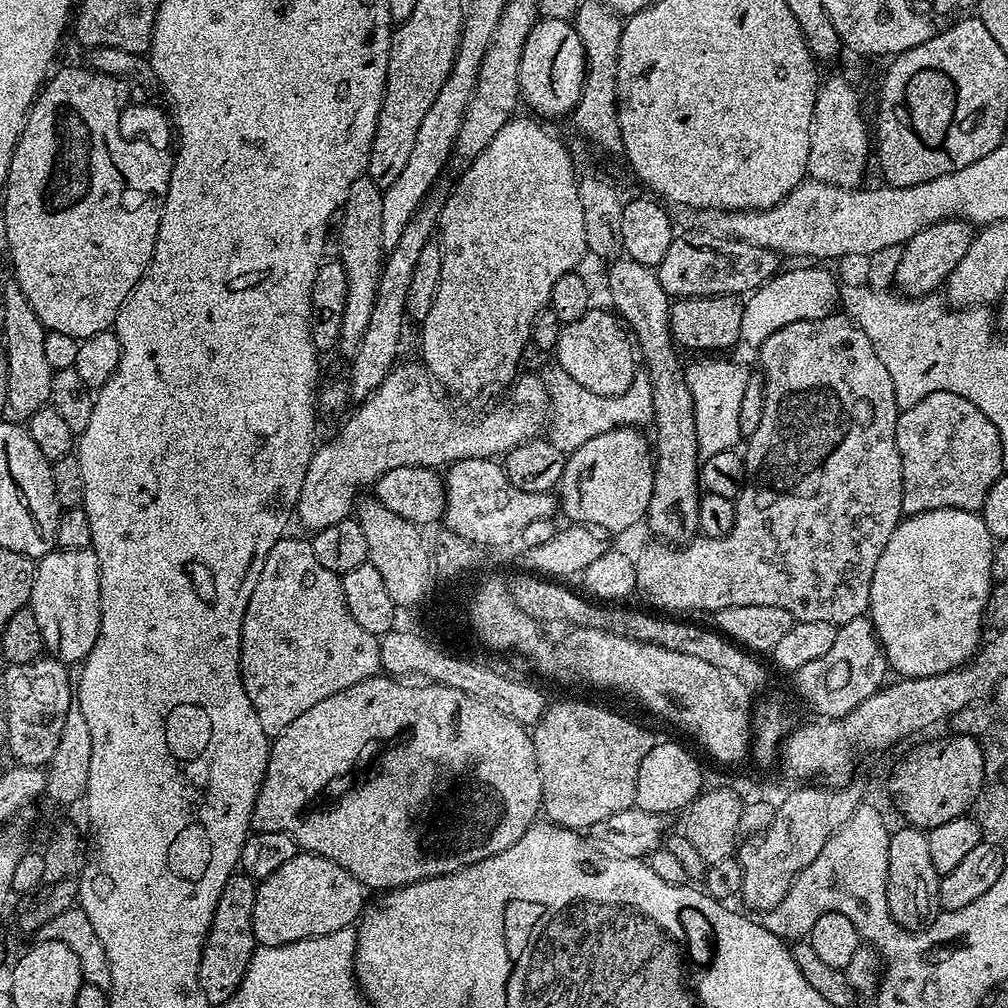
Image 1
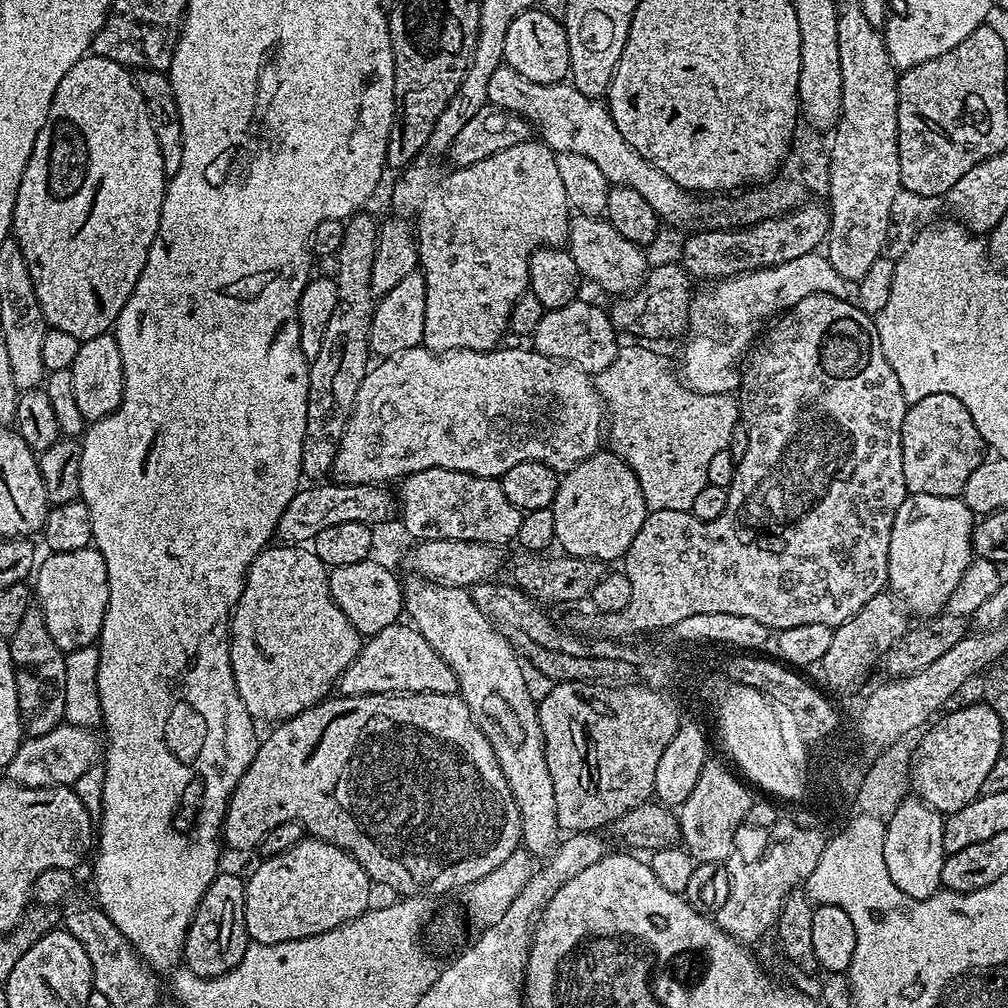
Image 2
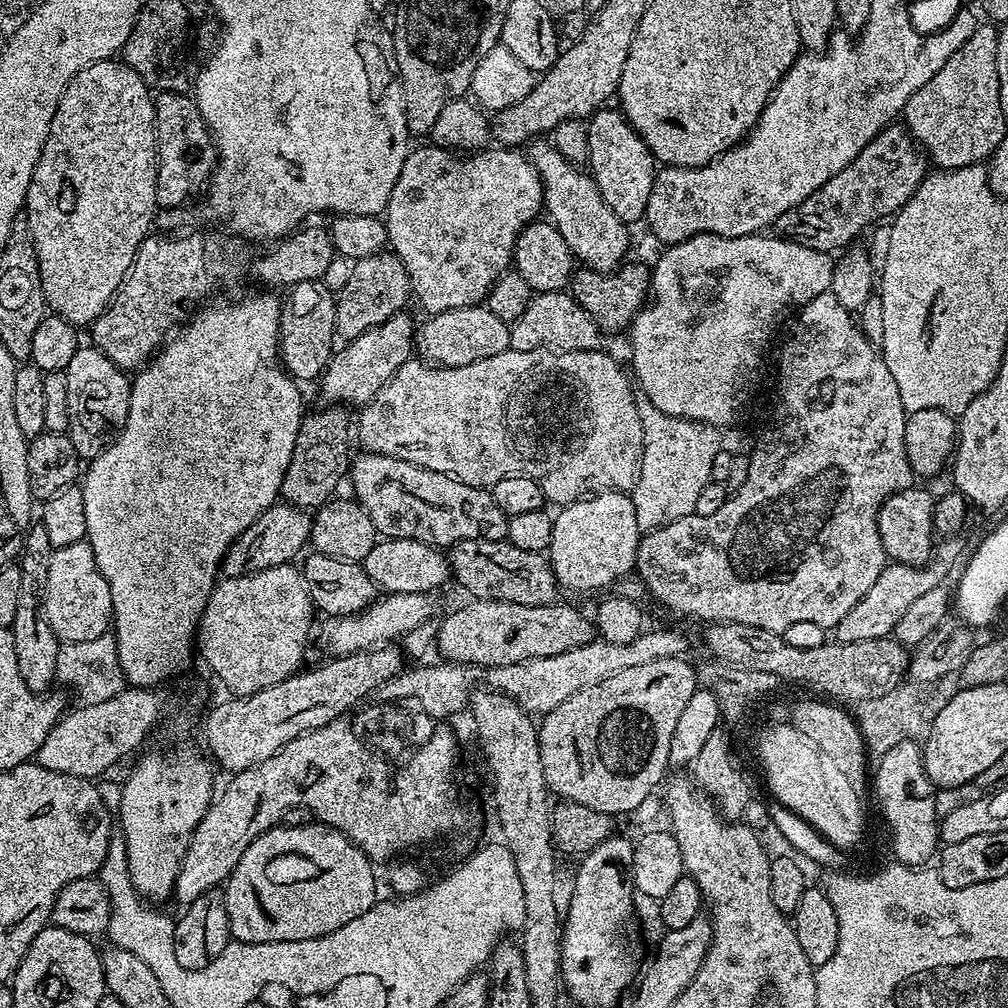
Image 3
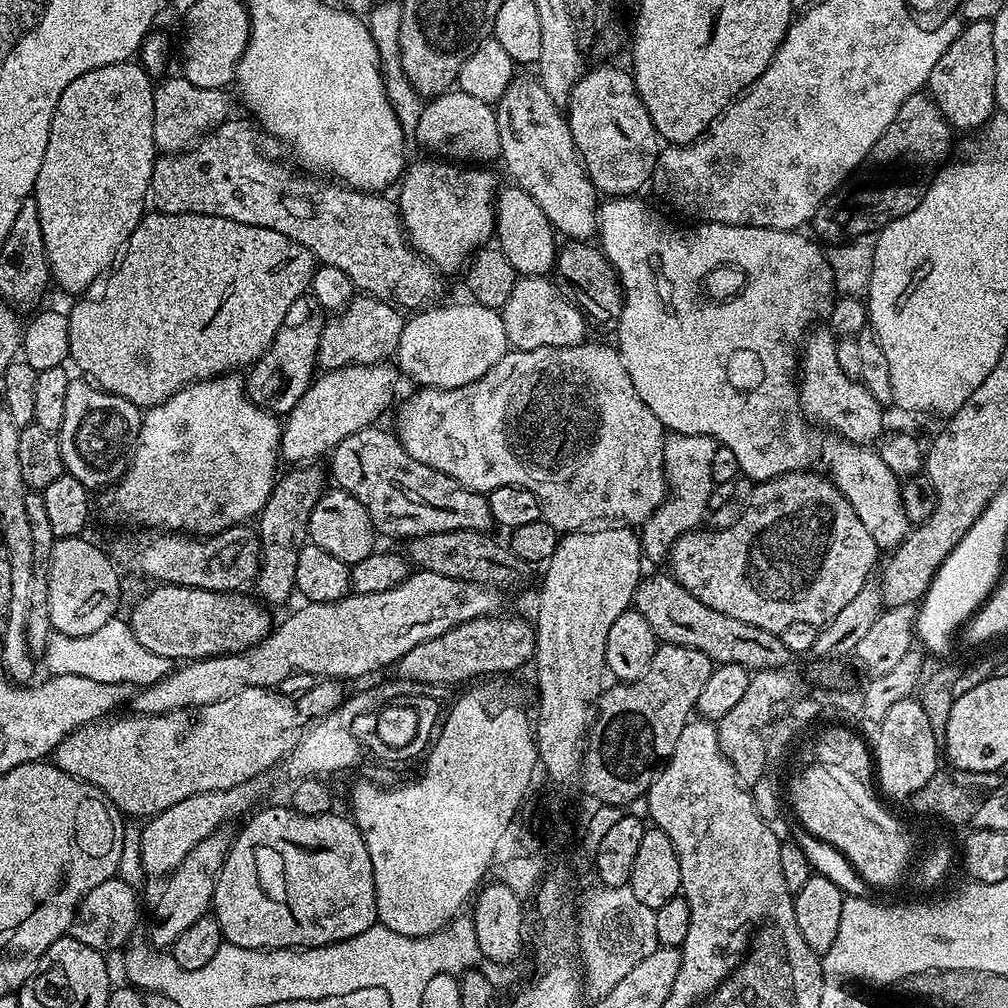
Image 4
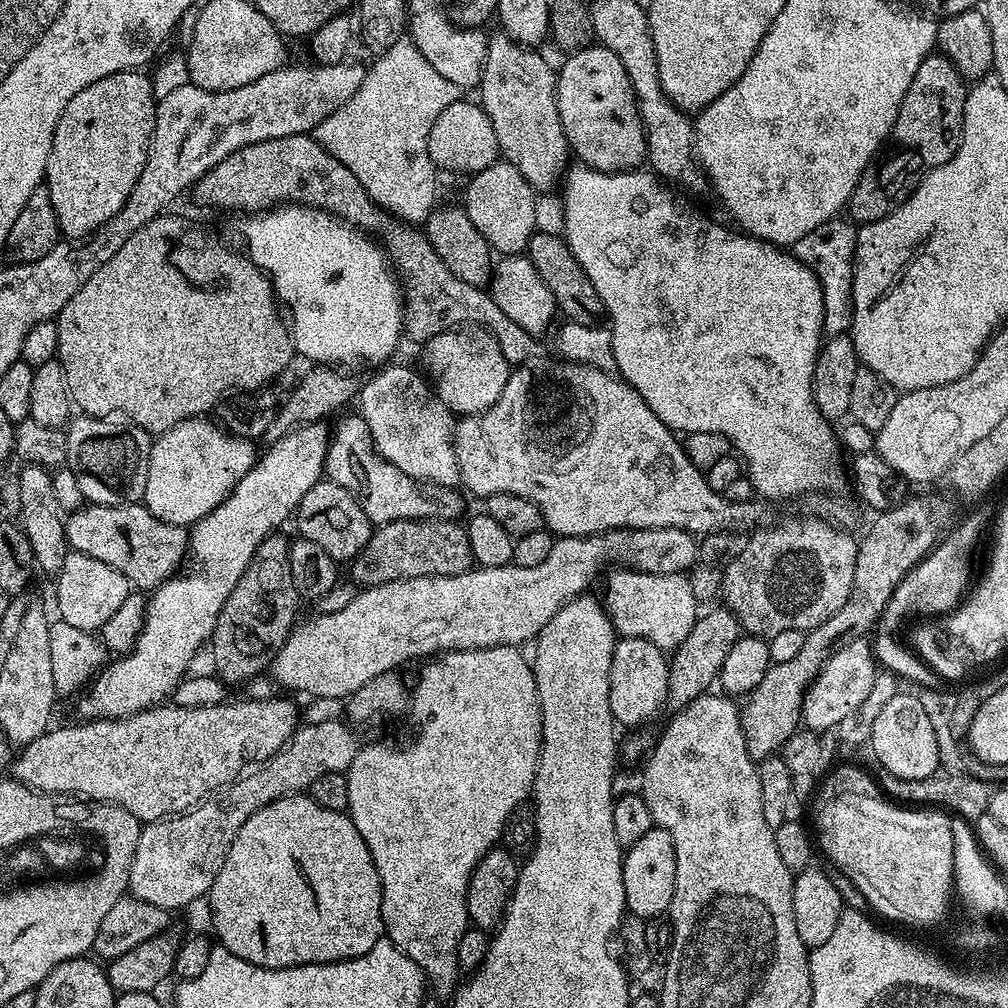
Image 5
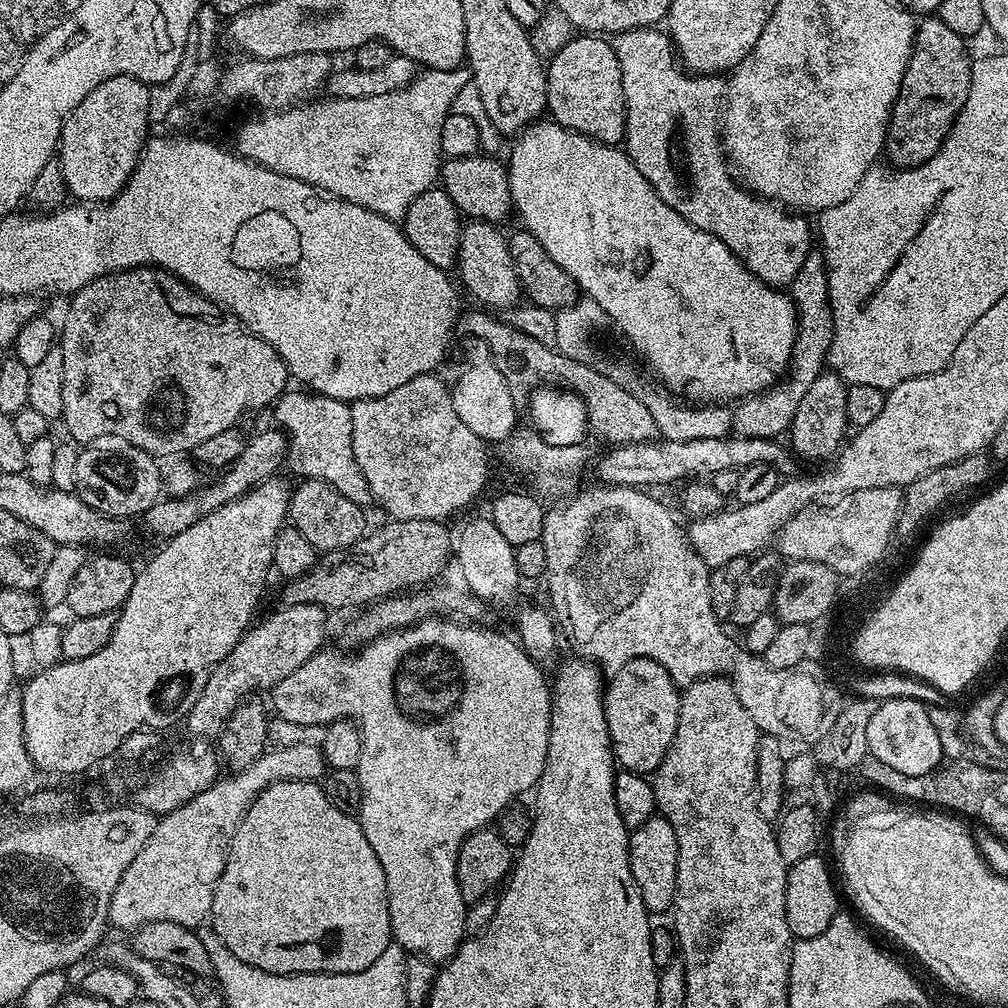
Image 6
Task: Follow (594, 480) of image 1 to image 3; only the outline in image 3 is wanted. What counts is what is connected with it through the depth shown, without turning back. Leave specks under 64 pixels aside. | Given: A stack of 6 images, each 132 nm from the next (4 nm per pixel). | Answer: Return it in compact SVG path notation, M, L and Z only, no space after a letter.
M609 490L585 496L573 504L561 507L554 516L554 538L550 538L547 557L556 574L557 585L572 592L596 592L624 579L635 569L636 551L641 538L638 518L631 495L624 490Z

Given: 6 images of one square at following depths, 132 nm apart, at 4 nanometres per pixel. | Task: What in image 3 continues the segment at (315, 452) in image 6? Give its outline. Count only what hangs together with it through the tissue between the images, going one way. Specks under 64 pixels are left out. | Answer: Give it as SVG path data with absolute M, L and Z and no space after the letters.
M364 452L350 464L354 498L370 514L381 537L417 540L441 550L460 540L502 540L508 534L508 517L498 510L491 491L466 486L453 476L435 472L398 458Z

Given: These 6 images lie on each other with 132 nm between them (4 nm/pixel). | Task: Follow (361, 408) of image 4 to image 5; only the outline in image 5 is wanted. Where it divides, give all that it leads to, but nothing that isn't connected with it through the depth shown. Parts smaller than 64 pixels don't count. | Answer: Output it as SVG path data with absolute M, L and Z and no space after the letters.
M324 422L305 424L279 437L268 453L261 455L252 469L238 482L238 486L210 514L197 520L190 528L188 550L192 569L188 576L177 574L160 585L147 597L144 609L144 630L136 639L135 646L127 656L113 659L100 669L87 689L88 696L81 695L80 712L84 718L94 720L120 720L124 716L133 716L145 712L147 708L163 705L171 697L191 666L192 659L200 647L207 645L212 639L212 631L218 622L218 614L222 606L226 606L226 598L238 586L238 578L250 566L258 546L267 536L273 535L283 520L293 519L296 507L306 498L306 490L310 490L325 475L324 459L328 453L330 439L329 425Z

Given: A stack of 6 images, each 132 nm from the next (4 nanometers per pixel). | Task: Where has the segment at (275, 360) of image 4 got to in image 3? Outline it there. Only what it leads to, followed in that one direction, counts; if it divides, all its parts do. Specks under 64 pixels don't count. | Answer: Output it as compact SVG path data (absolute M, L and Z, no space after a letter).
M323 279L307 280L291 285L288 297L280 306L280 347L278 355L285 372L297 382L319 381L334 355L332 343L337 343L336 296L324 285Z

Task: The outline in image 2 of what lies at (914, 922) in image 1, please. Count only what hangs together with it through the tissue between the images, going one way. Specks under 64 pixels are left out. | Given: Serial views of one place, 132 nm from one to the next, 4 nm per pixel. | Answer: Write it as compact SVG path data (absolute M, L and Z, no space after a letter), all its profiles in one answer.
M905 798L896 807L892 816L889 816L884 825L884 841L882 842L882 858L886 862L886 870L890 870L890 879L894 886L902 890L902 894L910 894L915 900L930 898L935 892L941 891L942 866L946 855L942 846L942 830L944 829L944 816L935 812L919 798Z

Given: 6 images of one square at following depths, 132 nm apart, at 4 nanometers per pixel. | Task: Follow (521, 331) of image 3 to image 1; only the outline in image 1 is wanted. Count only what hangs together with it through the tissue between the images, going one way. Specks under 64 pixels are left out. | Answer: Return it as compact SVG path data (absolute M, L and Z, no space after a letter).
M590 310L582 314L578 322L561 327L554 349L555 363L566 370L566 374L570 374L578 386L586 386L586 390L594 390L594 394L617 396L627 390L638 374L638 360L634 355L629 329L611 311L596 311Z

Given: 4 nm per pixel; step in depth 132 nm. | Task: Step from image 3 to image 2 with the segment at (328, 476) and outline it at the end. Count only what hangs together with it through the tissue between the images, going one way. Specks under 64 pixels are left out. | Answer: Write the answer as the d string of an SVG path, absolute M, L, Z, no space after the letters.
M357 214L345 223L342 246L336 253L340 264L335 274L338 286L338 306L330 314L326 335L318 354L308 365L308 405L306 406L306 438L302 438L302 473L309 481L327 477L338 454L342 434L348 425L354 402L358 398L358 386L370 367L370 322L376 309L376 300L370 282L370 270L374 266L377 221L365 214Z

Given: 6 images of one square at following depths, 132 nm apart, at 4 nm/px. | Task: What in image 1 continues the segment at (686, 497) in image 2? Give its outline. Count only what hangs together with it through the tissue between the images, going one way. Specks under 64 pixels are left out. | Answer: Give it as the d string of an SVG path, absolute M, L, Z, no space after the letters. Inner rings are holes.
M704 358L701 364L692 364L683 369L684 380L692 395L696 419L696 441L701 457L733 451L742 440L739 430L739 410L743 391L746 388L749 369L724 358ZM558 366L539 369L538 375L548 397L548 422L546 425L546 439L558 450L571 454L578 450L580 444L590 442L598 434L615 428L631 428L652 424L652 383L647 375L637 374L632 384L617 396L602 396L594 394L594 390L586 390L586 386L578 386L566 370Z

